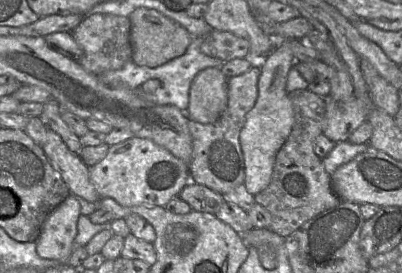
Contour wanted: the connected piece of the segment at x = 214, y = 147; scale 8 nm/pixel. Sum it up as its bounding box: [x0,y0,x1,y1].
[188,63,260,194]

